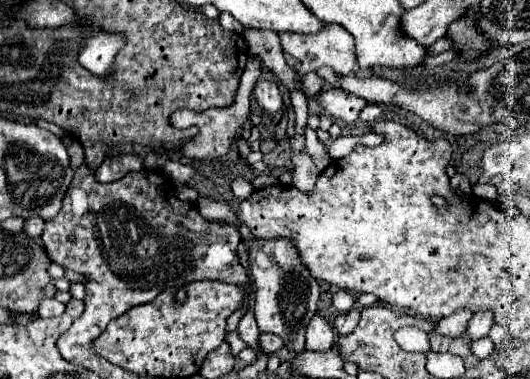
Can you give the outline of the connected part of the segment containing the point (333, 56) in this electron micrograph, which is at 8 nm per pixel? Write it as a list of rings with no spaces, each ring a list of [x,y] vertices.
[[[325,23],[317,33],[277,33],[279,39],[281,39],[281,47],[285,53],[297,57],[301,61],[301,69],[298,71],[298,75],[304,75],[309,72],[315,72],[319,67],[327,65],[331,67],[335,73],[339,75],[347,75],[347,77],[357,77],[357,79],[363,79],[369,75],[369,69],[359,69],[357,61],[355,61],[355,53],[353,53],[353,37],[341,27],[341,25],[335,25],[335,23]]]

